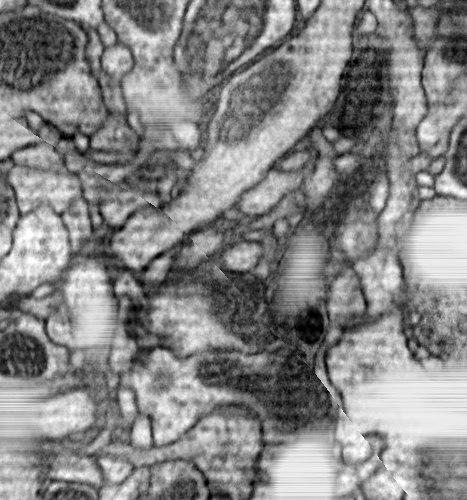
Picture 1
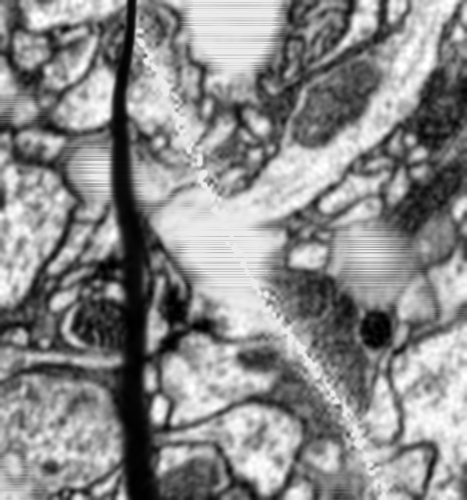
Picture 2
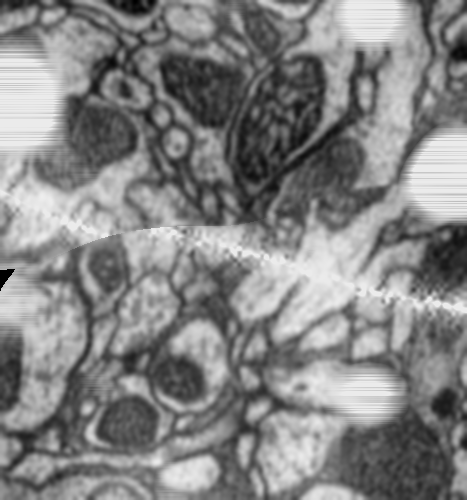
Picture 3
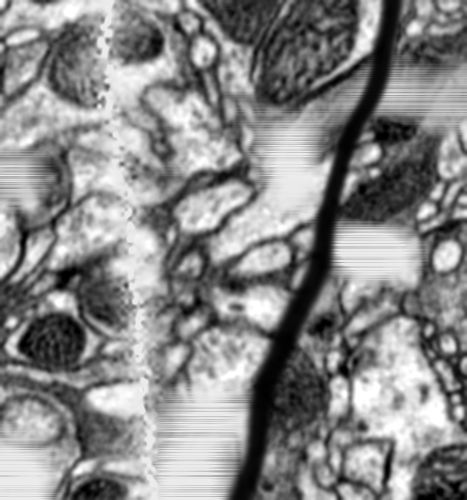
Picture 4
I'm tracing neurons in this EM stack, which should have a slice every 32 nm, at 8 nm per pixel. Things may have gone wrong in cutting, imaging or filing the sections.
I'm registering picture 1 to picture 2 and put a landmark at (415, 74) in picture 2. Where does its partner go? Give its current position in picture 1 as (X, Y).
(330, 66)

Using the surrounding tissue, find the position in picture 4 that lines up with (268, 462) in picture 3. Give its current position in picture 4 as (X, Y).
(197, 378)

